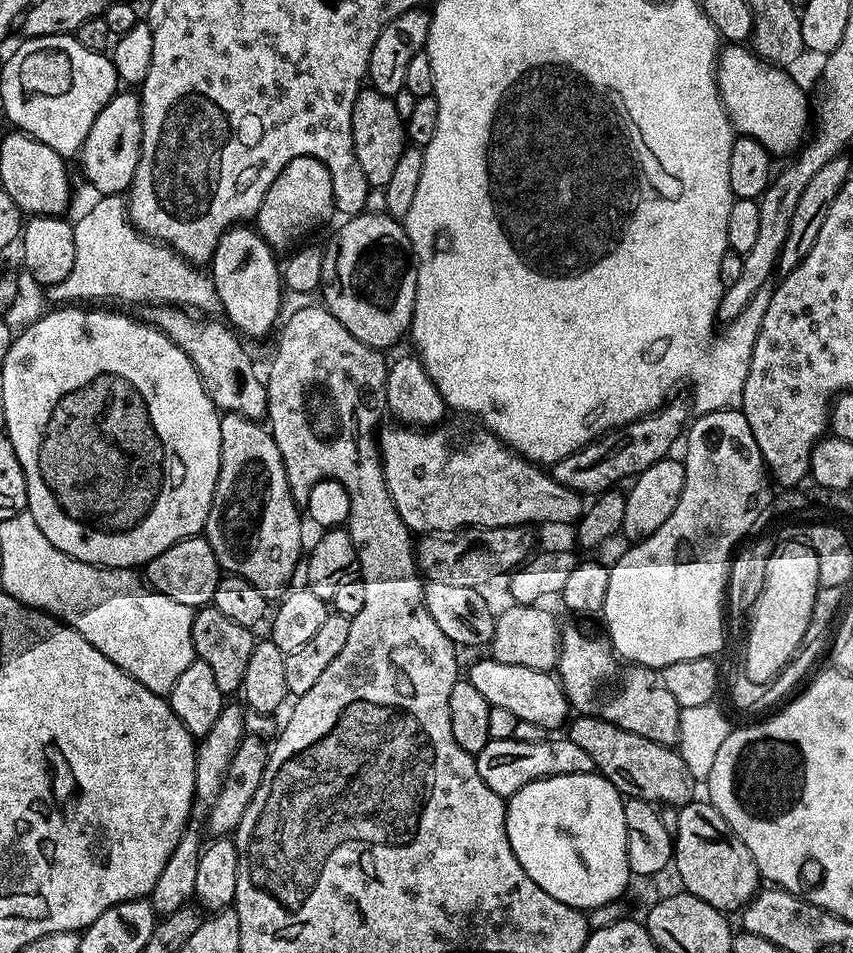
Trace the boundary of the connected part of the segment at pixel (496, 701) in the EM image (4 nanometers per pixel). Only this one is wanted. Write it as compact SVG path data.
M485 658L476 660L469 666L466 679L470 686L474 686L474 690L478 690L478 694L482 694L482 698L486 698L488 704L493 708L510 710L510 714L514 714L521 725L563 729L569 719L570 708L565 701L564 690L552 672L530 670L530 666L509 666L506 662Z

